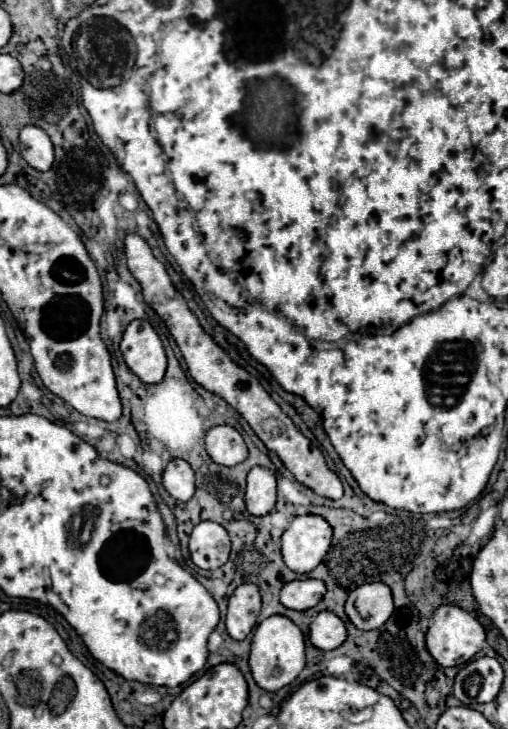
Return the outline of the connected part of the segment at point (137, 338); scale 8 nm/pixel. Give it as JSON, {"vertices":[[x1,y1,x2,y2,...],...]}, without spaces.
{"vertices":[[132,321,120,343,126,365,144,381,160,383,166,373,166,353,158,333,148,321]]}

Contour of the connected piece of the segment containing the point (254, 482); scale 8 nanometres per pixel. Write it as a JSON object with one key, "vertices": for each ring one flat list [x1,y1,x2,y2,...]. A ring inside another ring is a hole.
{"vertices":[[252,467,246,485,246,507,252,515,266,515,276,505,276,475,266,467]]}

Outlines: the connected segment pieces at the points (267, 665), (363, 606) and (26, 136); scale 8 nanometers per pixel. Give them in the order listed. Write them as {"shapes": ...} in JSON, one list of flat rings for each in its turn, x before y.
{"shapes":[[[272,615,264,619,254,633,250,651,250,669,254,681,266,691,278,691,290,685,306,665,306,645,302,631,284,615]],[[366,583,356,587,346,601,348,619,362,631,378,629,394,611,392,591,384,583]],[[26,125,20,131,20,155,30,167,48,171,54,161,54,147,48,133,36,125]]]}

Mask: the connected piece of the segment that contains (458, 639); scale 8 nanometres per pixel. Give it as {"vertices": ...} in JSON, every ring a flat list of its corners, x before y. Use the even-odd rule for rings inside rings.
{"vertices":[[456,605,438,607,436,613,432,615,432,625,426,633,428,651,436,659,436,663,440,663,442,667,458,667,468,663,482,649,484,641,486,641,486,633,480,621]]}

